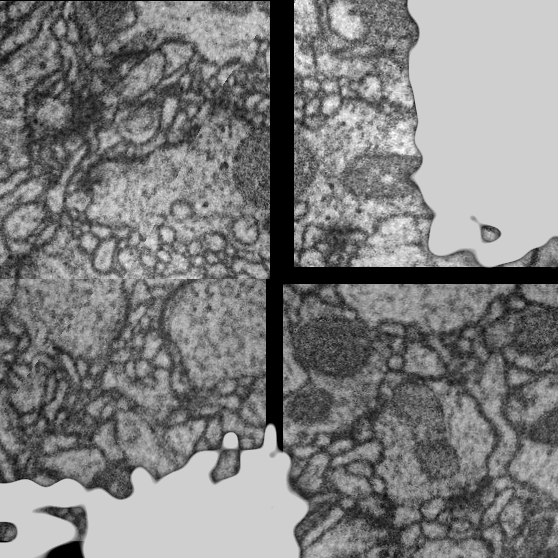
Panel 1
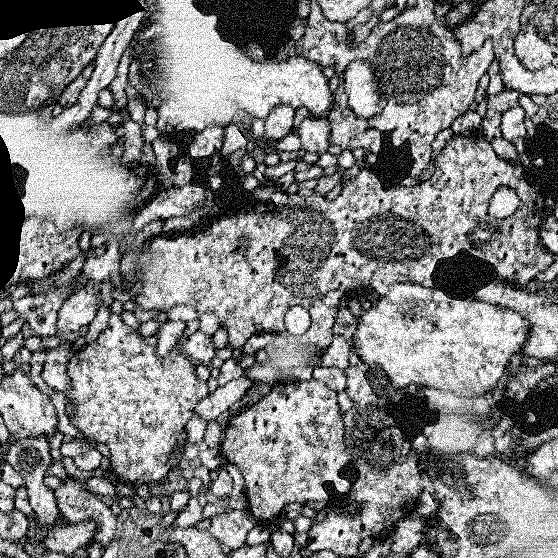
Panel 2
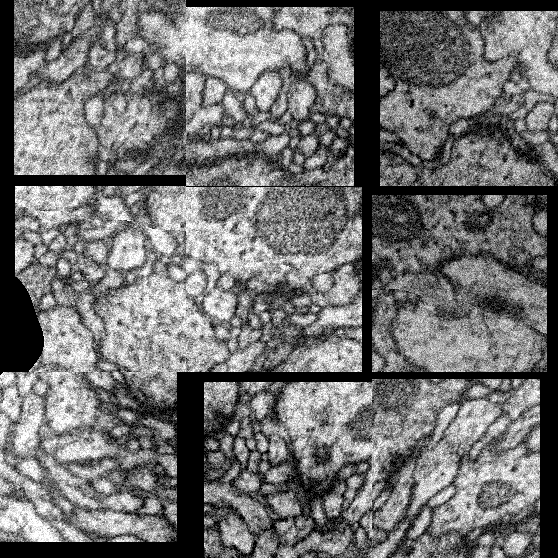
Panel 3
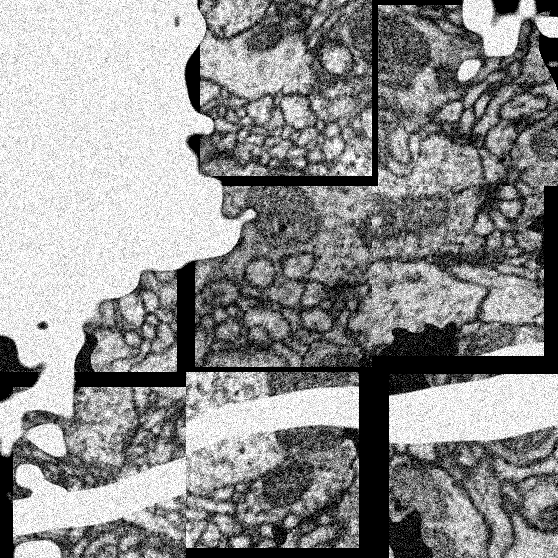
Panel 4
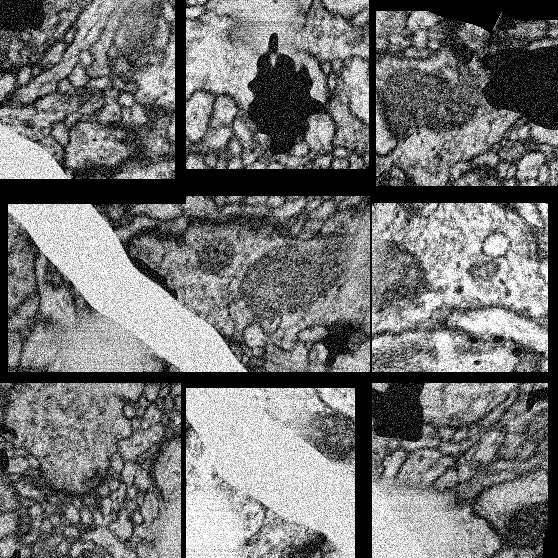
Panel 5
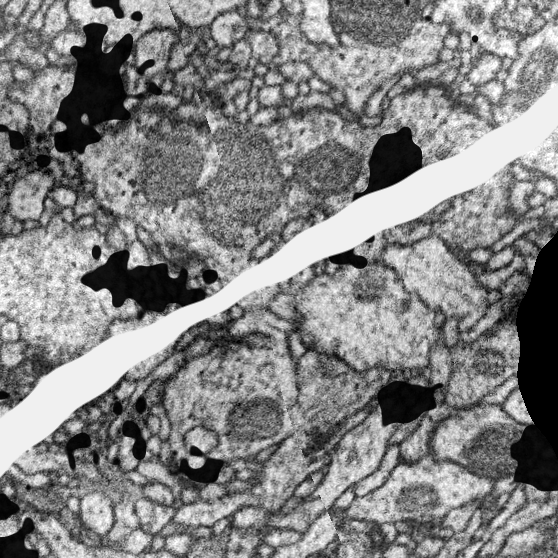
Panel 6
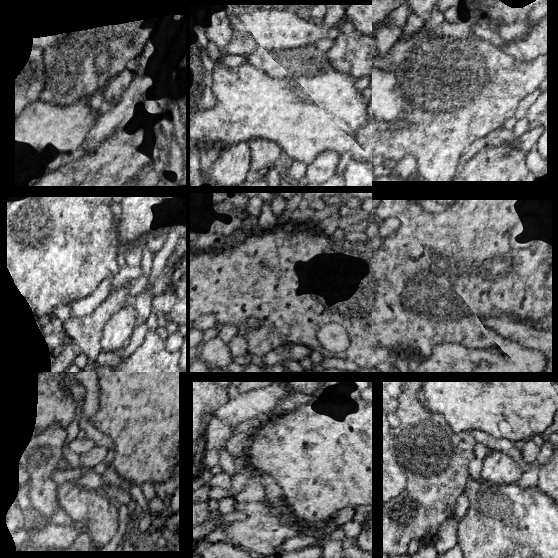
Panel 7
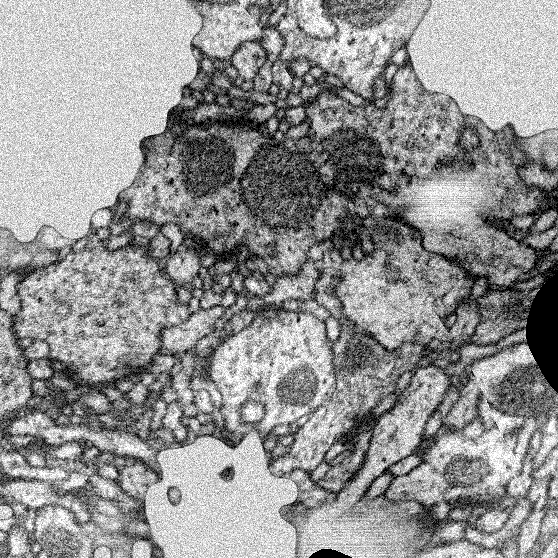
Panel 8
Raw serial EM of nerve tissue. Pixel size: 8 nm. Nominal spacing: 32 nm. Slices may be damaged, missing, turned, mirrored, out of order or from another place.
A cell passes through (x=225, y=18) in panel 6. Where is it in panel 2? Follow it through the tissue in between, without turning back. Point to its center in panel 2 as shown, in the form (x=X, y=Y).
(x=281, y=120)

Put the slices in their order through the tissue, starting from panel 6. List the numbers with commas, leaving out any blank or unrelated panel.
6, 8, 3, 5, 2, 7, 1, 4

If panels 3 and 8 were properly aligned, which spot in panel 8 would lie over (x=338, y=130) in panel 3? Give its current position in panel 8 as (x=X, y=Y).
(x=307, y=78)

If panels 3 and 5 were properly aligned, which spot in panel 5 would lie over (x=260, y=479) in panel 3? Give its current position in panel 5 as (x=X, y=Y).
(x=134, y=531)

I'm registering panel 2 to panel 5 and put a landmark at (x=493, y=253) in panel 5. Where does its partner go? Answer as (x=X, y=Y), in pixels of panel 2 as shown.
(x=498, y=215)

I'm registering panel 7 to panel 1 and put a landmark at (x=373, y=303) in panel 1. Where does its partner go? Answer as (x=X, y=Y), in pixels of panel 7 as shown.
(x=458, y=406)

